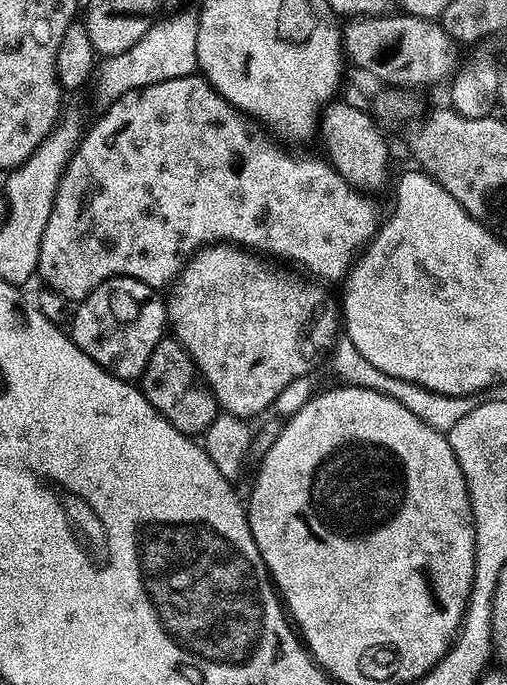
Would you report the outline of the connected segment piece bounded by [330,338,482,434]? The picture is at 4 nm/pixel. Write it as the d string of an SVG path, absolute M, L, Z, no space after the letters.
M346 338L337 339L330 352L330 360L331 356L332 372L340 379L337 381L353 388L378 390L382 394L402 402L402 406L406 406L406 410L410 410L410 414L422 418L422 422L426 422L426 426L445 434L454 430L457 422L464 415L470 414L470 410L474 410L474 406L478 406L482 402L479 395L451 396L450 394L438 394L421 384L406 382L402 378L394 378L394 374L385 374L382 370L378 370L378 366L373 366L369 360L362 358L362 354L354 347L354 342L350 342Z

